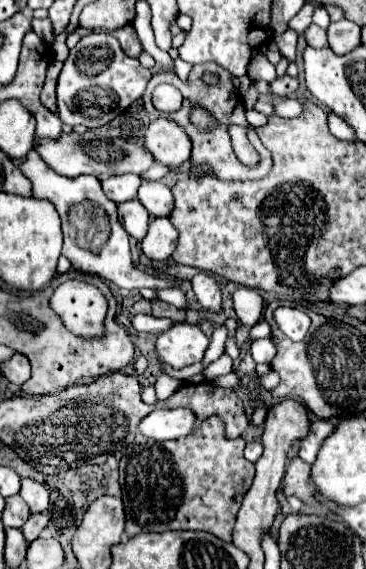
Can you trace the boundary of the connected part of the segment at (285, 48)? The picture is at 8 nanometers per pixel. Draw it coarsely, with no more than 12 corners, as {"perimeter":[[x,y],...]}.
{"perimeter":[[287,29],[274,36],[283,57],[295,61],[298,34]]}

